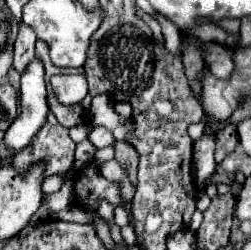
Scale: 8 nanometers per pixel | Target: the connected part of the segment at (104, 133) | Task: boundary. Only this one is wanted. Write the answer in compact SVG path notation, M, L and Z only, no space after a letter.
M95 127L91 133L89 133L89 141L95 145L95 147L109 147L111 143L115 143L115 137L109 129L105 127Z

